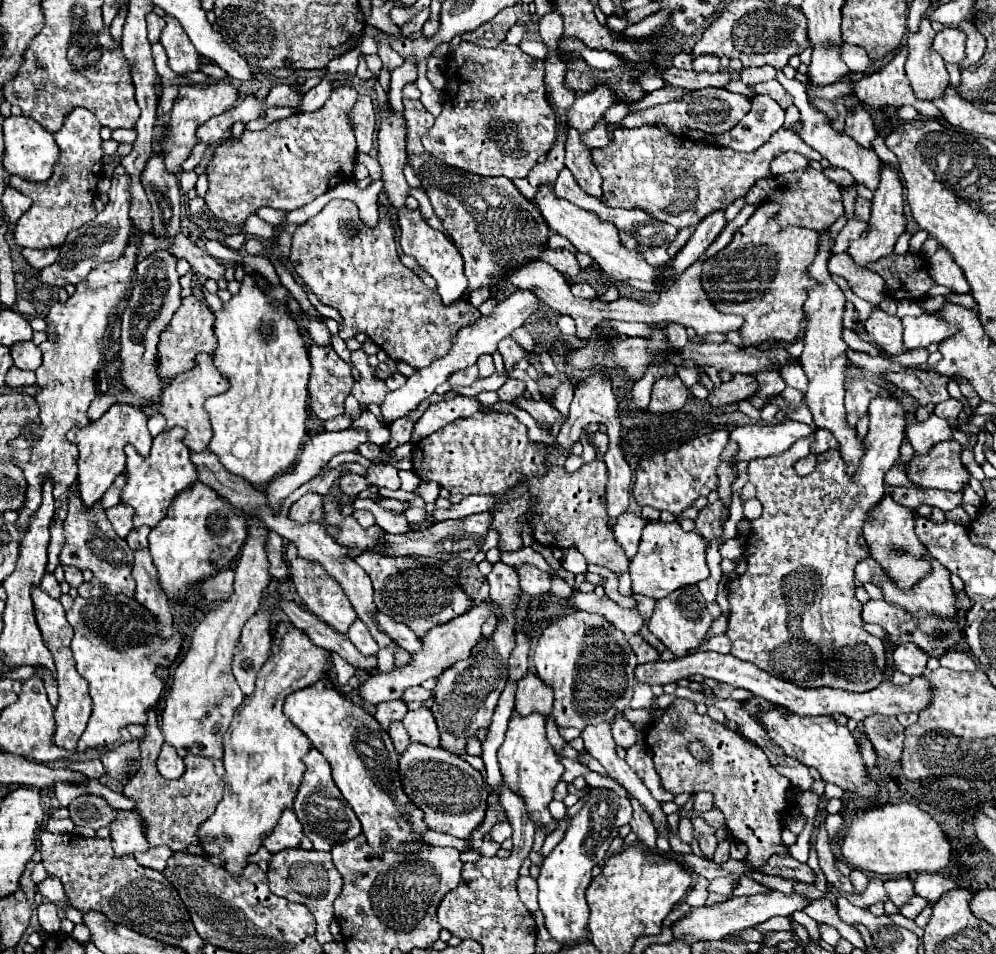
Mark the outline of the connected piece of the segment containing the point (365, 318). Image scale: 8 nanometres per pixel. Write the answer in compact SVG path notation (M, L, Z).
M332 199L310 221L298 225L292 237L290 261L318 301L338 309L342 317L338 335L344 341L356 333L364 333L386 351L390 359L422 369L430 365L434 357L442 357L442 353L450 349L454 333L478 321L480 311L464 299L444 305L436 289L428 289L418 275L406 269L396 253L388 205L378 201L378 213L378 227L363 228L354 201Z

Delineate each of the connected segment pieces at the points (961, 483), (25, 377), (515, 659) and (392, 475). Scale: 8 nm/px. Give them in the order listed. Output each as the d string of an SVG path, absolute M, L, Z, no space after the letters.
M940 441L928 455L914 455L906 473L916 485L942 491L960 491L970 481L970 473L962 465L960 455L962 445L958 441Z
M12 367L6 375L6 385L10 389L16 389L16 387L28 387L28 385L34 385L36 381L36 375L32 371L22 371L18 367Z
M518 631L516 647L508 661L510 663L510 681L520 681L528 673L528 651L530 651L530 641L528 641L526 633Z
M372 465L368 469L368 475L366 479L370 483L374 483L376 487L384 487L384 489L400 489L400 477L398 477L398 471L390 465Z

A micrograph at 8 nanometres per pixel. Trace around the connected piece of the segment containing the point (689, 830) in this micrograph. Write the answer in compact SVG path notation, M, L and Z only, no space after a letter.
M680 818L678 831L679 838L688 845L691 845L693 841L693 825L690 819Z

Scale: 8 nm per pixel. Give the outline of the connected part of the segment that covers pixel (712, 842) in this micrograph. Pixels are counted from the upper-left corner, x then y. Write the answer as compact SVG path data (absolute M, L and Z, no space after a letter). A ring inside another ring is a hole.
M702 835L702 837L698 839L698 845L700 845L704 857L706 857L706 859L712 859L712 855L714 855L714 851L716 851L716 837L714 837L714 835Z

